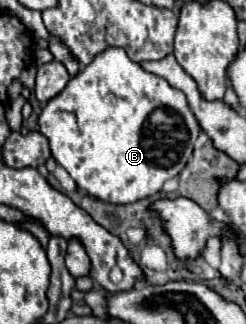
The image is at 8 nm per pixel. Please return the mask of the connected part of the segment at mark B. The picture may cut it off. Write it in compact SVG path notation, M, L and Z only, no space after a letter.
M110 46L94 56L94 60L70 78L66 88L42 108L40 132L48 138L56 162L68 170L78 188L110 204L130 204L158 194L166 180L180 174L192 156L200 126L180 90L132 62L122 48Z

